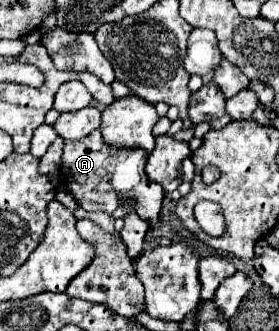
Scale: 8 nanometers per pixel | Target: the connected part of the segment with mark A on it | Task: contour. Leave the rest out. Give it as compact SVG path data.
M92 131L80 141L66 141L62 153L62 179L68 191L86 211L104 211L116 219L124 219L130 211L136 211L140 219L148 221L150 227L160 227L160 211L164 189L149 181L144 173L148 153L140 149L116 149L104 143L98 131Z

